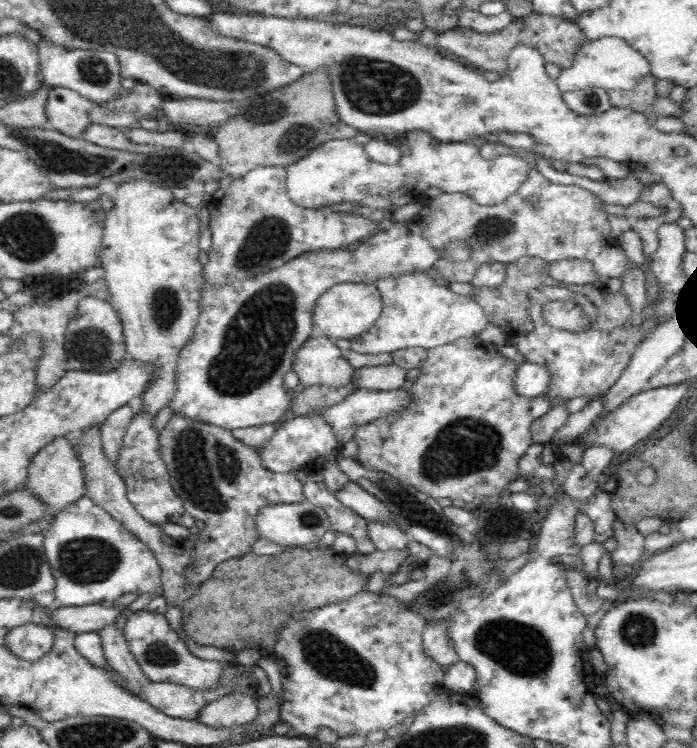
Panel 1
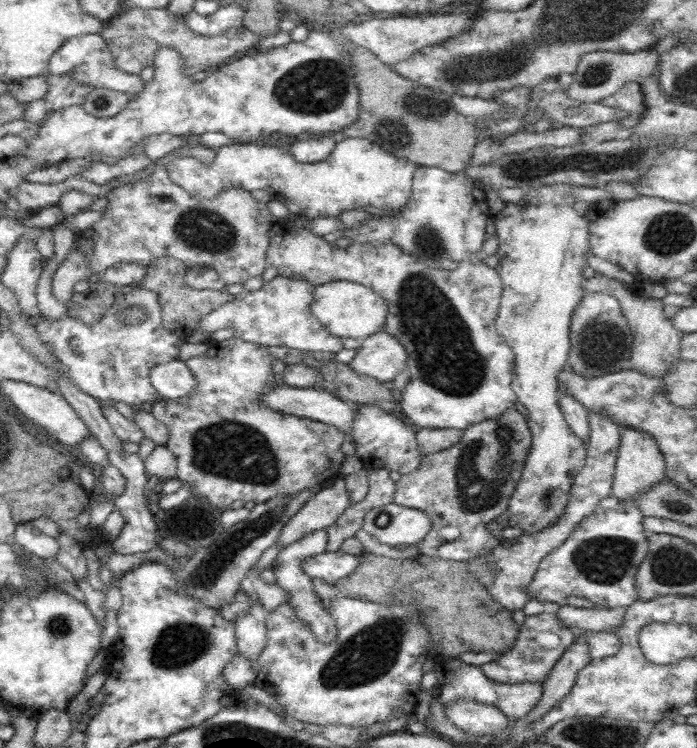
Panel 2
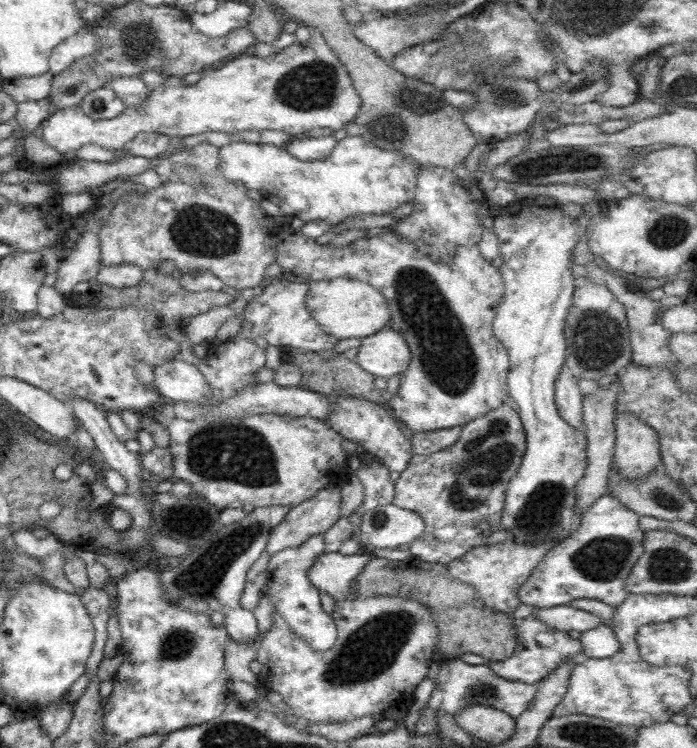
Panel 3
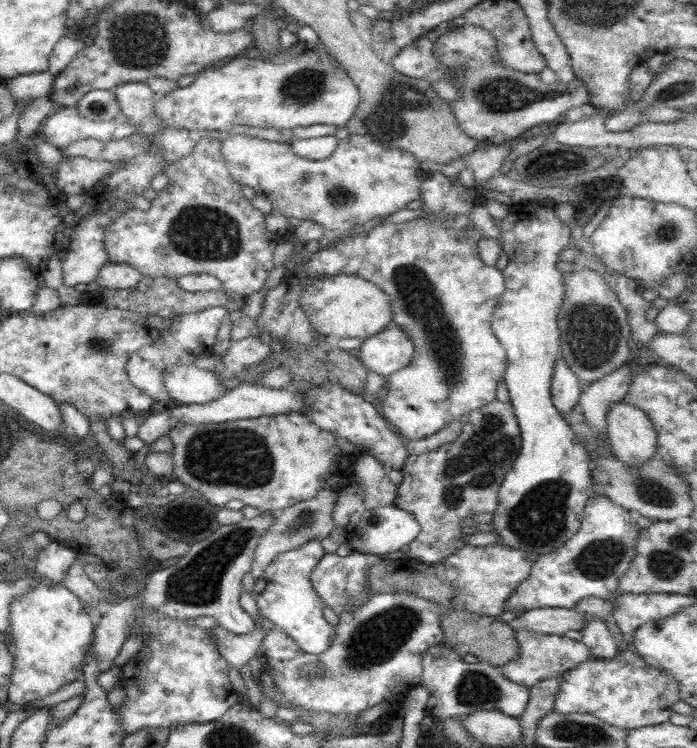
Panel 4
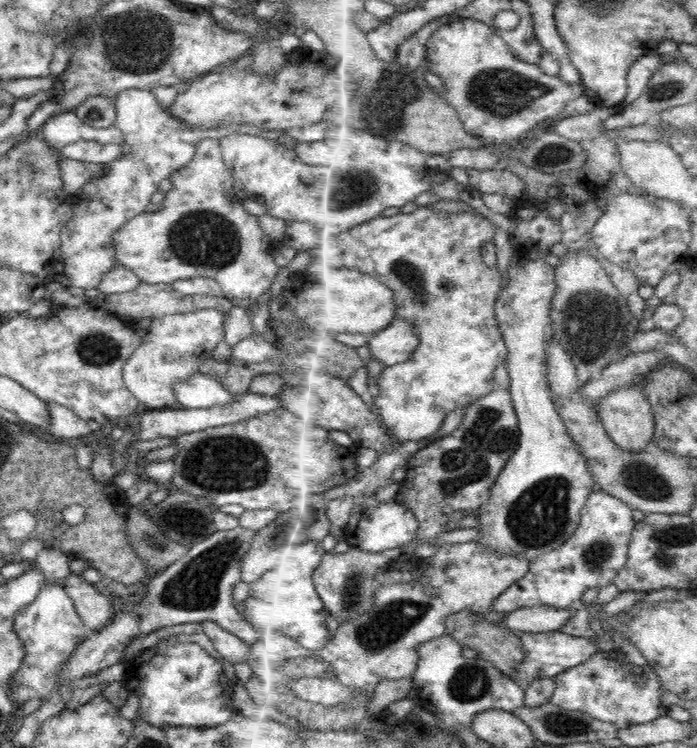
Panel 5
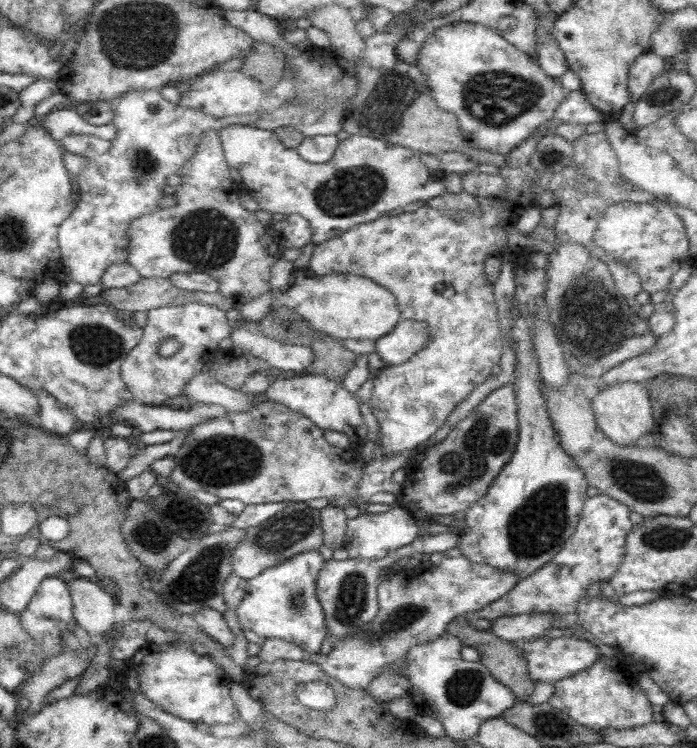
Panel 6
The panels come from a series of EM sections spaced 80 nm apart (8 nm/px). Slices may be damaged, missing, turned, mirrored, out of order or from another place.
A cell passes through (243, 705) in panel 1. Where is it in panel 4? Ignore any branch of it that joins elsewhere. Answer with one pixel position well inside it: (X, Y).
(493, 729)

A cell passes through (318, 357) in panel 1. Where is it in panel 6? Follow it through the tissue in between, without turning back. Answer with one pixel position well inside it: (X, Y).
(408, 337)

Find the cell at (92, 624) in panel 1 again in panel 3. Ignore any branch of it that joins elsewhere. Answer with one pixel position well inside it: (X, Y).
(564, 619)

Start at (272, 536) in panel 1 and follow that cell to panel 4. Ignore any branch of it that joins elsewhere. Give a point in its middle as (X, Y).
(381, 531)

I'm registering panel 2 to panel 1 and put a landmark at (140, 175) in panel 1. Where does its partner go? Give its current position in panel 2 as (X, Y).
(556, 175)

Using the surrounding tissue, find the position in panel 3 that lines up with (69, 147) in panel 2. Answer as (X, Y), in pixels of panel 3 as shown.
(69, 147)

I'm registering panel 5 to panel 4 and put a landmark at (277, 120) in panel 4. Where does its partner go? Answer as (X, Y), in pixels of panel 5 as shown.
(276, 124)

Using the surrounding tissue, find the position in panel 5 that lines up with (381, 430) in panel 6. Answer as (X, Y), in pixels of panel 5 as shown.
(382, 426)

